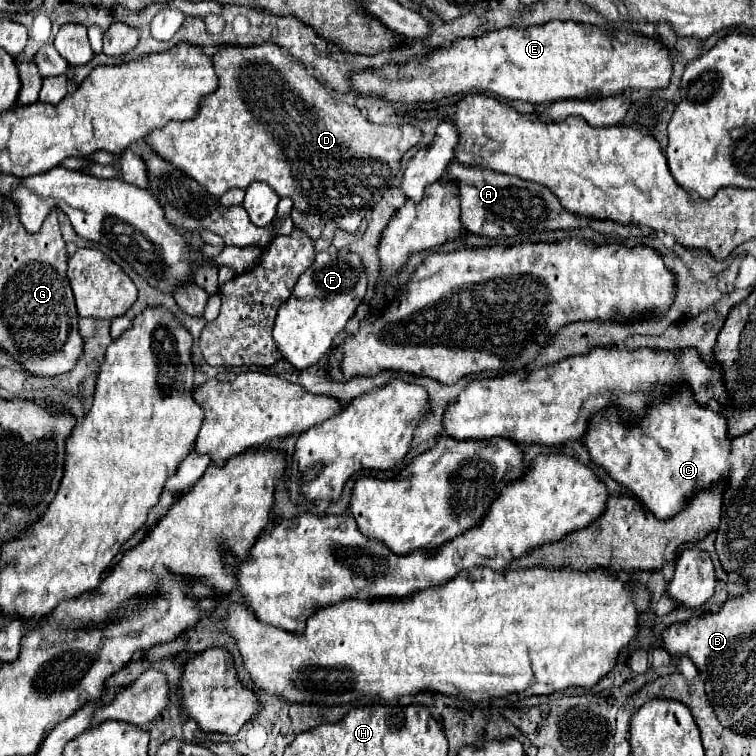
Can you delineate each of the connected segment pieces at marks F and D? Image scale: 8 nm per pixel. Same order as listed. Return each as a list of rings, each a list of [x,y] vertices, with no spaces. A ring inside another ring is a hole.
[[[339,251],[317,253],[313,265],[297,279],[293,295],[279,307],[273,339],[281,357],[297,371],[317,363],[331,349],[333,337],[339,335],[345,323],[353,317],[355,309],[365,297],[365,291],[367,275],[357,255],[353,259],[343,259],[339,257]]]
[[[263,43],[259,47],[243,47],[243,45],[221,45],[219,47],[219,53],[215,53],[213,57],[213,67],[215,67],[215,75],[219,79],[219,87],[211,93],[211,95],[205,95],[199,103],[199,111],[193,119],[187,119],[187,121],[171,121],[167,123],[163,129],[155,129],[151,131],[147,137],[145,137],[145,143],[161,155],[161,159],[165,159],[167,163],[175,165],[179,171],[183,171],[185,175],[189,175],[191,179],[195,179],[201,187],[205,187],[205,191],[213,197],[219,199],[219,195],[223,195],[225,191],[229,189],[245,189],[249,183],[253,181],[263,181],[267,183],[279,197],[289,197],[293,201],[293,207],[299,209],[301,213],[313,213],[313,215],[319,215],[323,217],[325,221],[331,221],[335,219],[337,227],[343,229],[343,231],[349,231],[349,233],[355,233],[359,229],[359,223],[361,219],[365,217],[365,213],[381,201],[383,193],[393,185],[395,177],[401,173],[401,161],[403,161],[403,155],[415,147],[421,139],[423,139],[423,133],[421,129],[417,129],[415,125],[377,125],[377,123],[371,123],[357,107],[349,105],[349,103],[343,103],[343,101],[335,101],[331,97],[331,93],[319,85],[315,81],[313,75],[309,75],[309,71],[301,65],[301,63],[295,63],[291,57],[283,55],[281,49],[275,45],[275,43]]]

